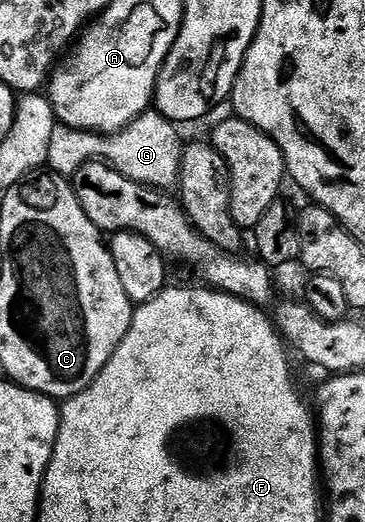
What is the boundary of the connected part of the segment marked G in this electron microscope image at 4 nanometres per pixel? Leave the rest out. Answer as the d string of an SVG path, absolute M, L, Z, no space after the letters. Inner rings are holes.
M157 111L140 114L131 125L125 125L117 133L103 135L93 131L69 129L64 124L55 124L52 139L48 143L46 165L62 177L73 178L75 171L85 161L101 159L107 165L119 169L125 177L163 191L170 191L179 184L184 141L178 138L179 126L166 120Z

